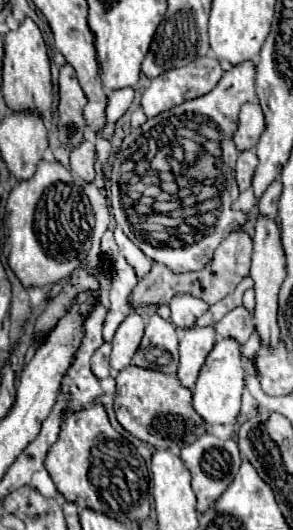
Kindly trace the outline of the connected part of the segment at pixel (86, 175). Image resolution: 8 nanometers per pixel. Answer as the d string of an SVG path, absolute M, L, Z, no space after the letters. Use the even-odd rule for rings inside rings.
M84 141L84 145L76 147L76 149L70 153L72 173L78 175L78 177L80 177L82 181L86 181L86 183L92 183L94 177L96 177L94 161L96 161L96 149L94 149L94 143L90 143L90 141Z

